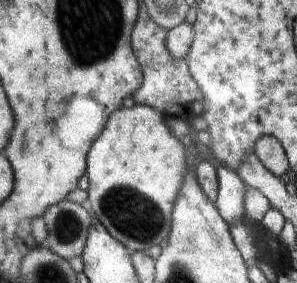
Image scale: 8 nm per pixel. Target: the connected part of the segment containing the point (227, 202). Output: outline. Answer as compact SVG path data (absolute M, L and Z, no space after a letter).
M221 164L216 167L219 180L219 193L215 201L216 209L232 226L245 221L244 198L248 189L243 178L236 170Z

